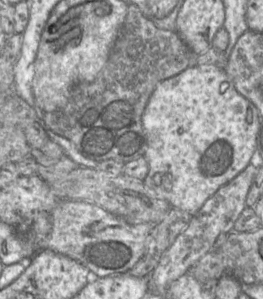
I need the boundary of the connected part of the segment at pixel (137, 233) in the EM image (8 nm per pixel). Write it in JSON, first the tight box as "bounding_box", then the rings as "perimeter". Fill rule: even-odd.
{"bounding_box":[40,199,152,277],"perimeter":[[[59,199],[51,214],[51,230],[41,241],[40,250],[50,249],[65,255],[87,267],[92,276],[106,277],[128,272],[140,260],[152,228],[148,223],[130,223],[89,200]]]}

